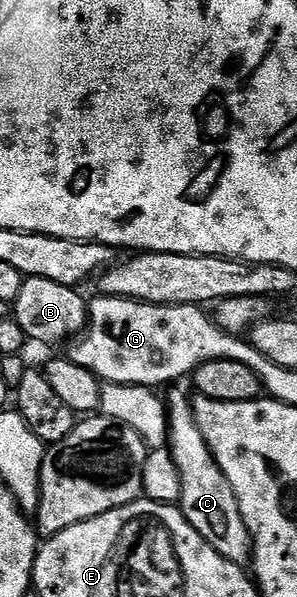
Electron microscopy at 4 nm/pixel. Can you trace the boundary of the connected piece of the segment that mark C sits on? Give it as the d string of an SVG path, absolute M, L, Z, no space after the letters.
M182 392L168 396L168 415L170 417L170 438L168 447L182 476L182 493L178 504L184 518L224 558L245 565L251 559L250 535L248 534L236 494L228 478L220 470L216 458L210 453L210 447L204 442L204 434L194 421L194 409L191 397Z

